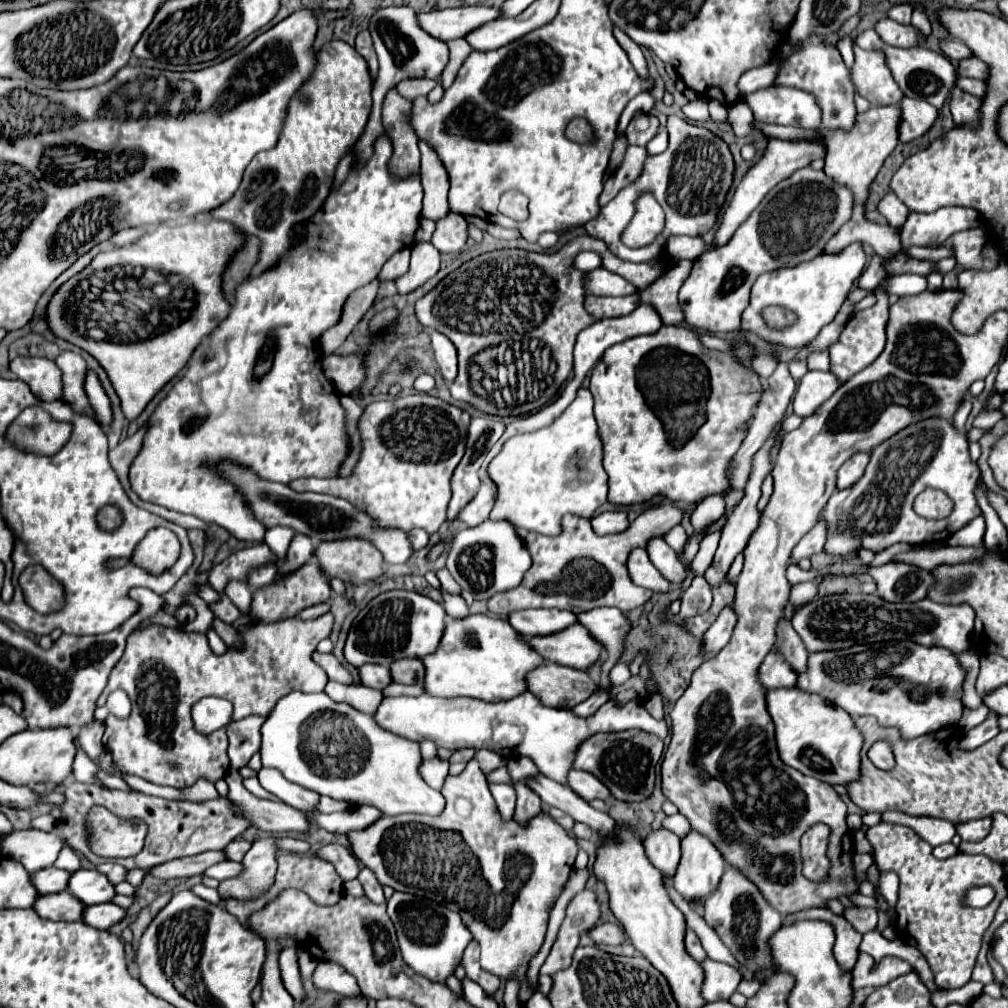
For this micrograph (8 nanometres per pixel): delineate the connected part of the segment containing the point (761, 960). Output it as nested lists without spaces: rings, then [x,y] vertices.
[[[728,867],[726,873],[722,875],[718,889],[704,903],[704,921],[718,933],[718,937],[732,951],[736,961],[754,975],[752,979],[742,977],[742,981],[738,985],[738,993],[742,993],[748,999],[754,997],[762,985],[760,979],[756,977],[758,971],[770,969],[770,965],[772,965],[770,937],[778,931],[778,927],[782,923],[782,915],[764,901],[764,897],[758,893],[758,889],[754,889],[750,885],[750,881],[746,877],[742,877],[742,873]]]

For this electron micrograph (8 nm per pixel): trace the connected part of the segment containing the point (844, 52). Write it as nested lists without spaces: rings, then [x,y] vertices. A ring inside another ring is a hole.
[[[844,35],[844,37],[840,37],[838,39],[838,43],[836,43],[836,47],[838,47],[838,51],[840,51],[840,55],[844,57],[844,63],[848,65],[848,67],[852,67],[852,61],[854,61],[854,53],[852,53],[852,39],[848,37],[848,35]]]

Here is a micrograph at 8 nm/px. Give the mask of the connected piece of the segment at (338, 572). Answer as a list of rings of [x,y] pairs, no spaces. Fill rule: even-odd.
[[[344,537],[336,541],[320,541],[314,557],[324,573],[342,581],[364,583],[382,575],[382,553],[366,537]]]

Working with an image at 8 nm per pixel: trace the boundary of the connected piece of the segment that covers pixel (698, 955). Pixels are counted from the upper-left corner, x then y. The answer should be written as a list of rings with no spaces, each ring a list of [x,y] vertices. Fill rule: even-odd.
[[[686,929],[686,939],[684,939],[684,943],[686,943],[688,955],[690,955],[694,961],[702,963],[702,961],[706,959],[706,953],[704,953],[704,949],[702,949],[702,945],[700,945],[700,941],[698,941],[698,937],[696,937],[696,933],[694,933],[692,929]]]

